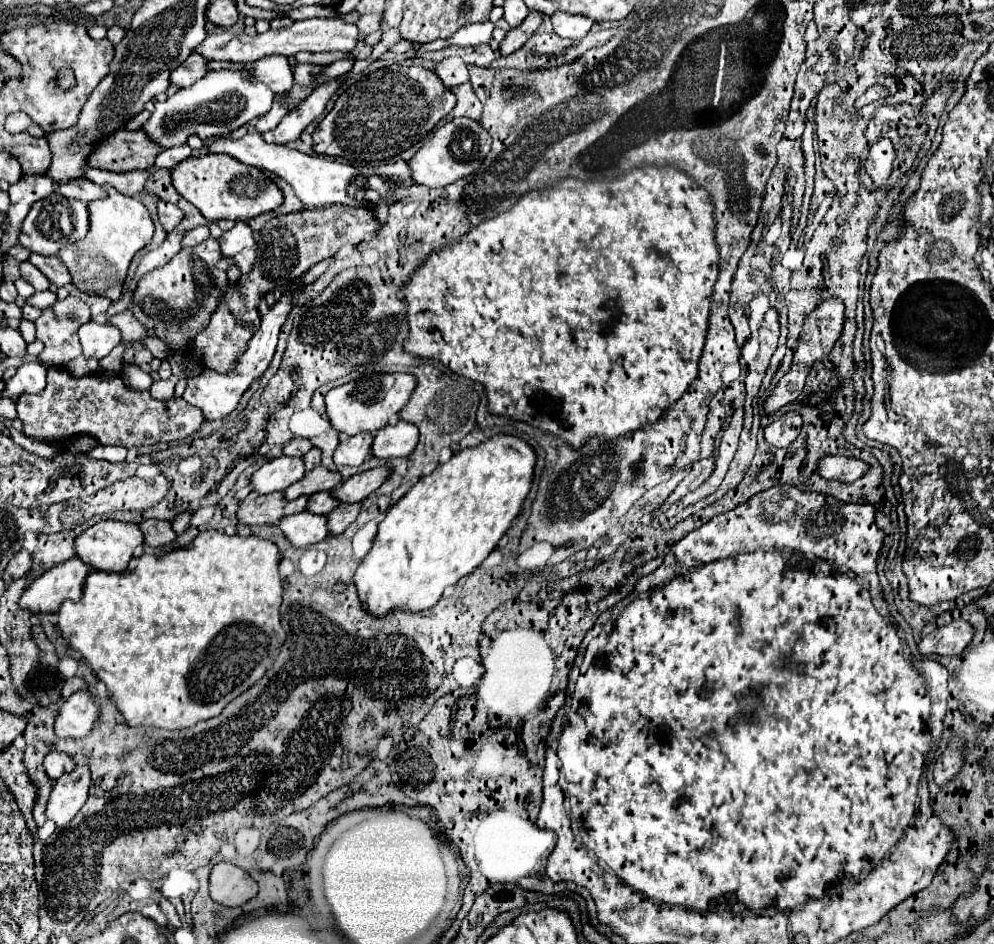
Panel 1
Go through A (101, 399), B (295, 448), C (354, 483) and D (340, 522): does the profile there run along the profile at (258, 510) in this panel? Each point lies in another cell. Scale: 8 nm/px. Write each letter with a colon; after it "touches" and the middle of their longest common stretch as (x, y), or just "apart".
A: apart
B: apart
C: apart
D: apart

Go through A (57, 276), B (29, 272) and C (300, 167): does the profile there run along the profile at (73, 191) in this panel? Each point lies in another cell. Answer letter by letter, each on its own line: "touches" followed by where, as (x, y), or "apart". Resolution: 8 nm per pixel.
A: apart
B: apart
C: apart

